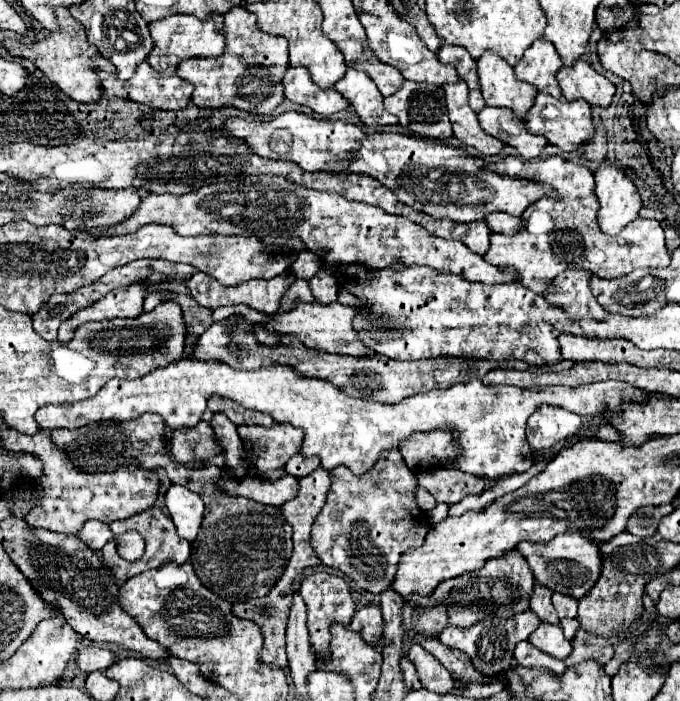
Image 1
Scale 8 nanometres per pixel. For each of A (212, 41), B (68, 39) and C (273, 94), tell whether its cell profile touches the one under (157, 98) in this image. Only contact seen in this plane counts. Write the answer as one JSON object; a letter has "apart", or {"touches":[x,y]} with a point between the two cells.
{"A":{"touches":[164,74]},"B":{"touches":[98,76]},"C":{"touches":[187,82]}}

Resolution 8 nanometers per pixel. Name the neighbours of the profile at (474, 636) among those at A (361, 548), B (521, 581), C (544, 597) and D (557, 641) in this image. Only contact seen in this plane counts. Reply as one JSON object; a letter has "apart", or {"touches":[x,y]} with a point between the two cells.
{"A":"apart","B":{"touches":[482,620]},"C":{"touches":[536,615]},"D":{"touches":[533,631]}}

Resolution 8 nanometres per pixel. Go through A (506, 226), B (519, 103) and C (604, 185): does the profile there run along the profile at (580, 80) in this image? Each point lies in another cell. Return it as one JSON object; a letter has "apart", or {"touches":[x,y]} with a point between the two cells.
{"A":"apart","B":"apart","C":"apart"}

